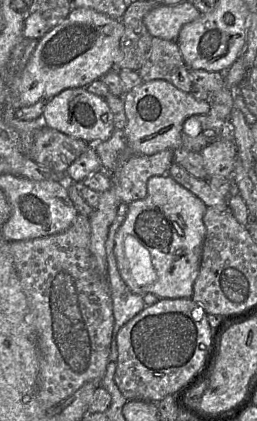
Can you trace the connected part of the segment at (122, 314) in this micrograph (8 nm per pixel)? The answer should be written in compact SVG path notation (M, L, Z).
M120 203L118 206L117 216L110 226L105 243L108 282L111 290L114 316L114 327L109 355L109 361L111 362L117 362L118 360L117 335L119 330L146 307L143 296L132 292L122 279L114 254L116 234L126 218L128 205L129 204Z

